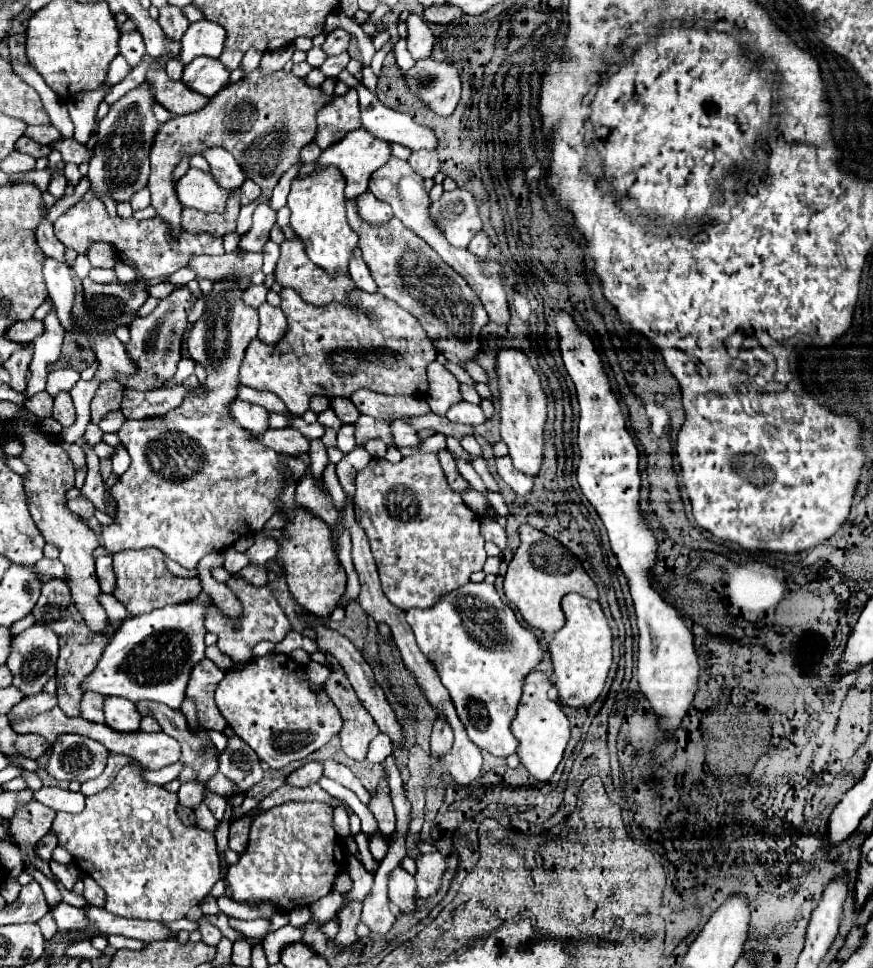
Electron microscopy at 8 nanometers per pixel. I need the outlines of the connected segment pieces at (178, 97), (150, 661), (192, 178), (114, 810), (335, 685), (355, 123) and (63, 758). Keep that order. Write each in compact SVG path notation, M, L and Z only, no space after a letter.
M151 61L147 69L147 83L155 95L155 99L173 115L185 115L199 111L209 99L193 89L189 89L183 81L173 81L167 77L165 67L157 61Z
M199 593L197 599L179 605L167 605L151 613L137 615L121 625L121 629L109 639L105 653L97 669L85 679L85 691L97 691L103 695L117 695L131 701L159 701L173 709L179 709L185 699L185 687L193 665L205 657L203 637L205 617L213 607L213 599L207 593Z
M189 169L183 179L175 183L177 197L183 207L193 207L205 213L223 213L233 189L221 187L211 173Z
M131 761L127 767L123 767L117 777L113 779L113 783L103 789L103 793L97 793L93 797L87 797L85 801L85 811L79 815L71 815L71 813L57 813L55 823L51 827L51 831L55 831L59 835L59 847L65 847L67 851L71 851L75 865L79 867L79 871L91 875L107 893L107 901L105 901L105 909L119 915L119 917L133 917L133 919L155 919L155 921L175 921L175 919L183 919L185 913L193 907L199 905L201 899L205 899L211 891L211 887L219 881L219 855L217 855L217 843L211 831L203 831L199 827L189 827L185 825L179 815L177 815L177 793L169 793L165 791L161 785L153 785L149 781L143 779L143 771L145 767L137 761Z
M331 671L327 695L335 703L343 719L343 727L339 731L341 749L345 751L347 757L355 761L363 761L369 743L379 735L379 729L375 727L371 713L359 703L343 671Z
M351 89L343 97L335 97L329 105L325 105L317 113L317 145L327 149L329 145L341 141L349 131L361 127L359 99L355 89Z
M59 735L53 743L47 773L59 781L87 781L99 777L109 751L85 735Z

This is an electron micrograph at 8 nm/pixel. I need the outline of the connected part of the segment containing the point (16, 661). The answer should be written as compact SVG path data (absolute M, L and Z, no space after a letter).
M33 625L27 631L19 633L13 639L13 649L7 659L7 665L13 673L13 685L19 687L25 695L33 695L43 691L43 685L55 675L57 671L57 657L59 657L59 637L53 629L47 629L43 625Z

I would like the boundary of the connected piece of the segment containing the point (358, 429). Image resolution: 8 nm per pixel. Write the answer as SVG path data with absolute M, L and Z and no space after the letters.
M361 415L355 423L355 439L357 445L365 445L369 439L381 439L387 447L399 449L403 455L413 455L415 449L401 449L393 441L393 433L389 429L389 423L379 423L377 419L371 419L369 415Z

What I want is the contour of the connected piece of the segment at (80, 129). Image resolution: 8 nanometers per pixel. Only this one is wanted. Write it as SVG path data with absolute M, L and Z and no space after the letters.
M99 87L99 89L91 89L91 91L79 91L67 101L69 115L75 123L75 135L73 137L83 145L89 141L91 133L95 131L97 107L103 101L103 95L105 95L105 89Z

